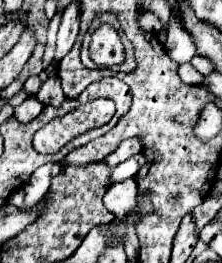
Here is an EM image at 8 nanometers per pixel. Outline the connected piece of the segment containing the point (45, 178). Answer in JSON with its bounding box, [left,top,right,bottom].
[21,160,63,210]

